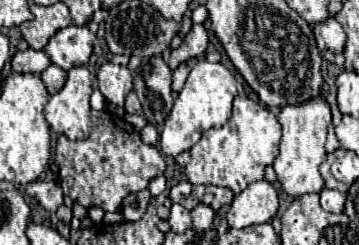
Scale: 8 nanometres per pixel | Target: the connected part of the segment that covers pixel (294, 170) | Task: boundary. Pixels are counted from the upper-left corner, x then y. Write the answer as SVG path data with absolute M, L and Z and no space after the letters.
M310 100L296 106L284 106L278 114L278 122L282 126L282 140L280 140L280 154L274 160L274 172L282 190L290 198L298 198L302 194L320 192L324 188L324 180L320 176L320 164L326 160L326 132L332 122L330 106L326 100Z

